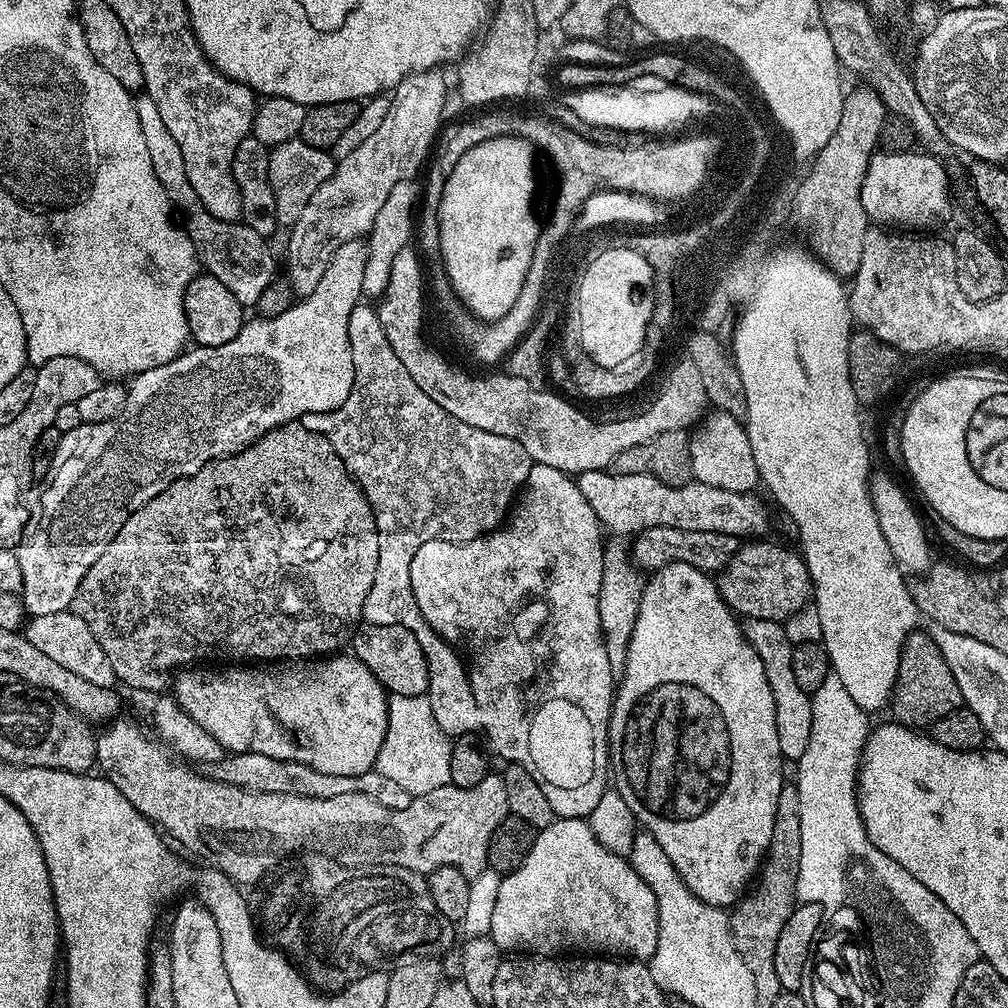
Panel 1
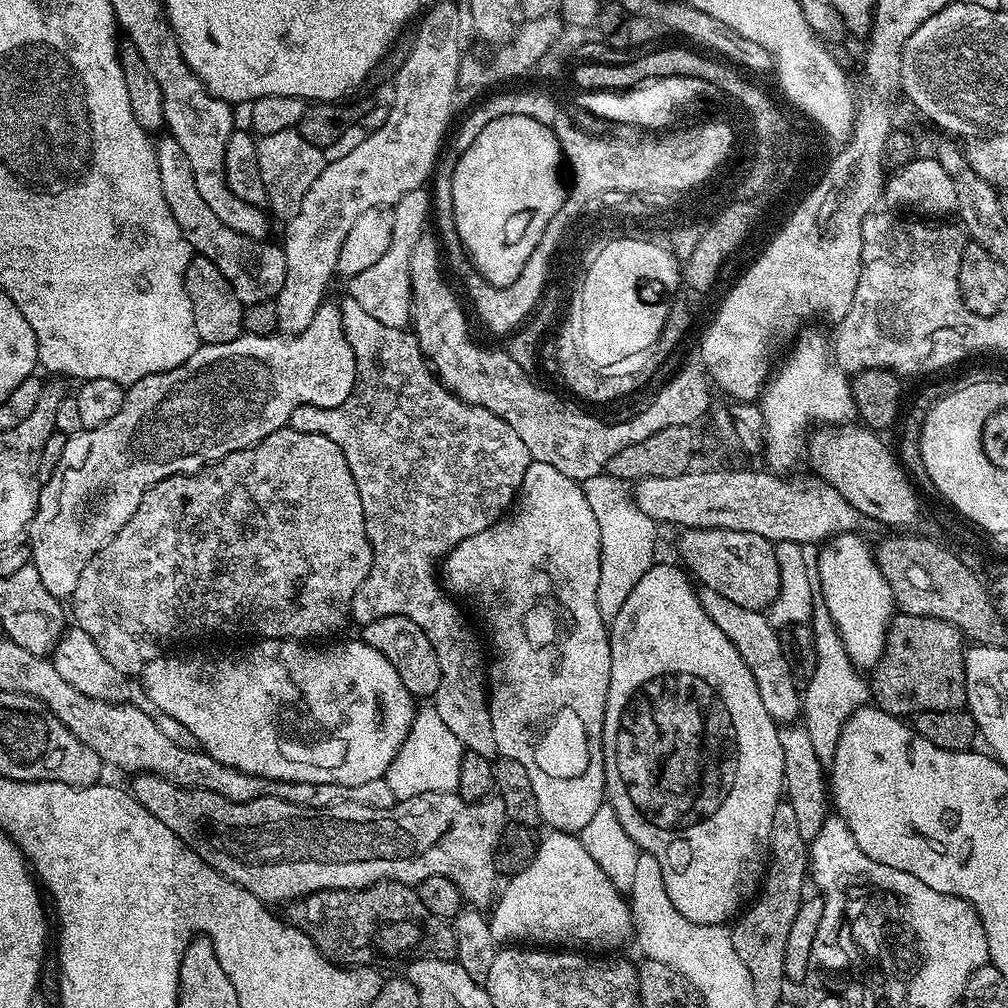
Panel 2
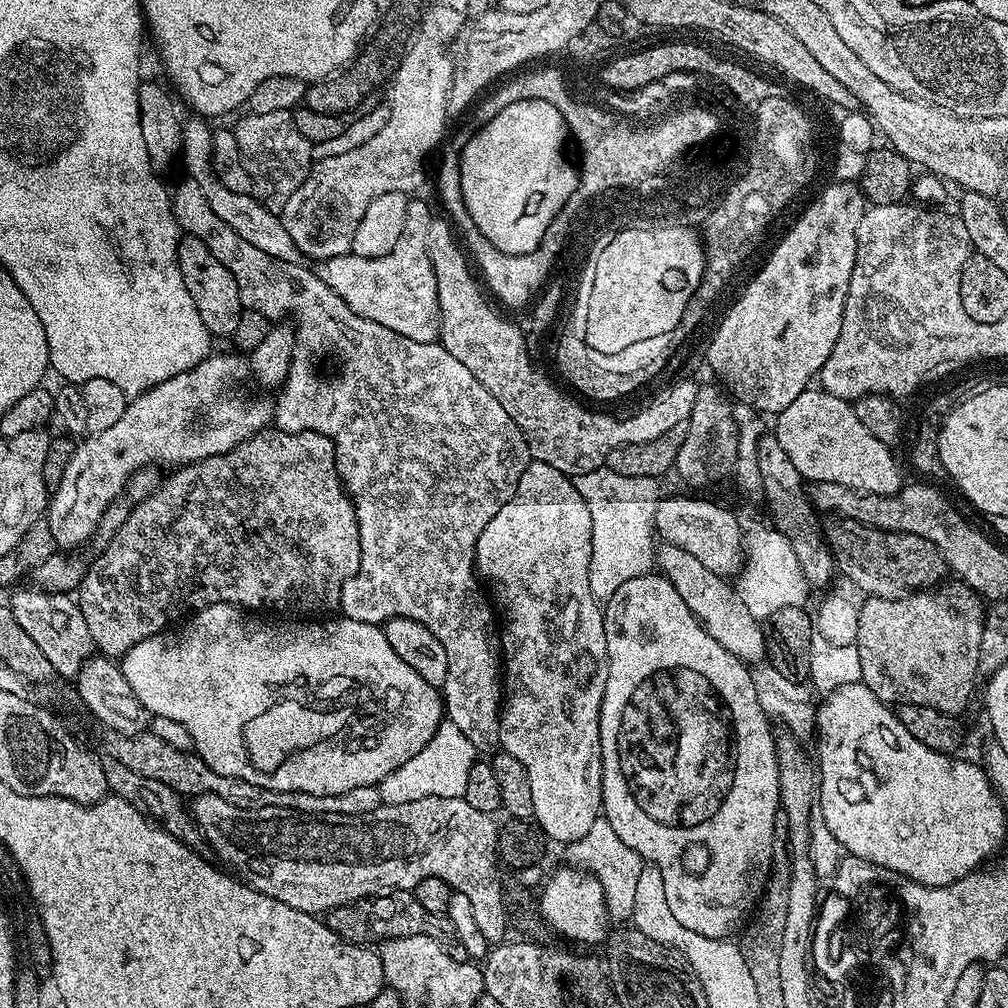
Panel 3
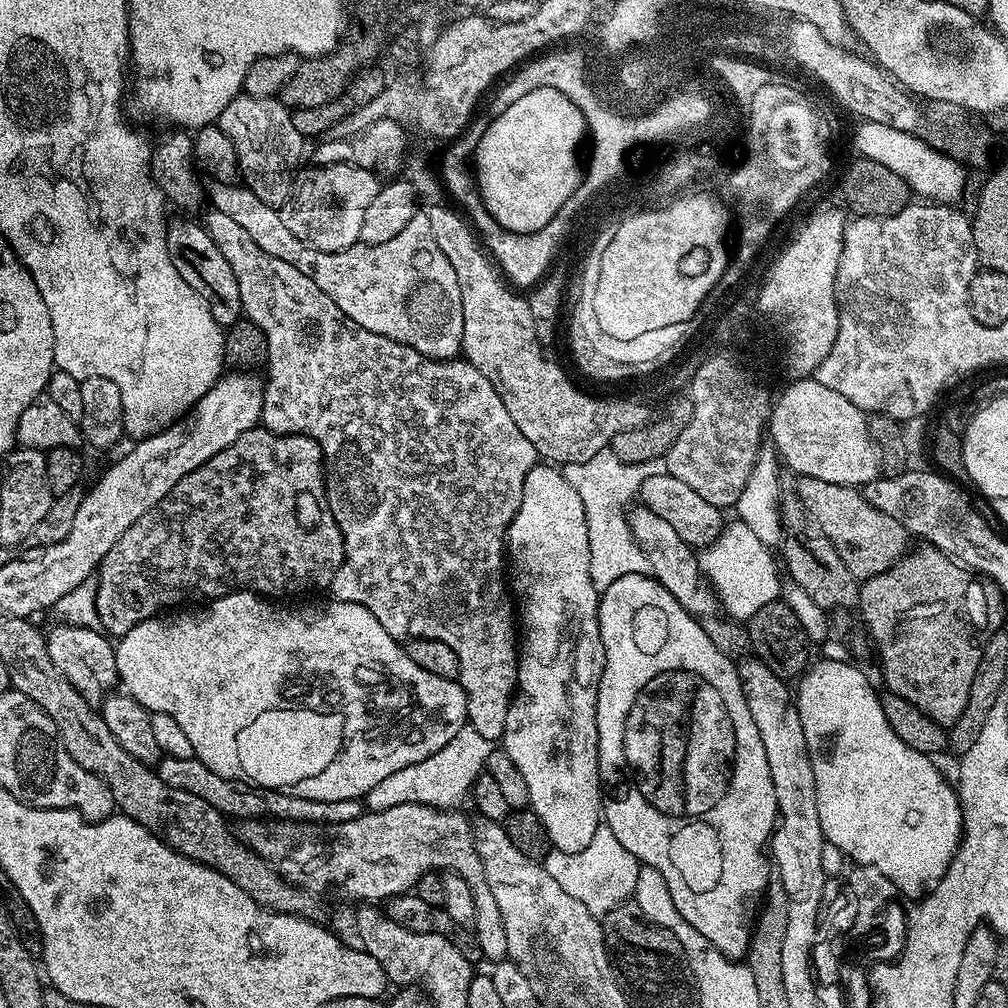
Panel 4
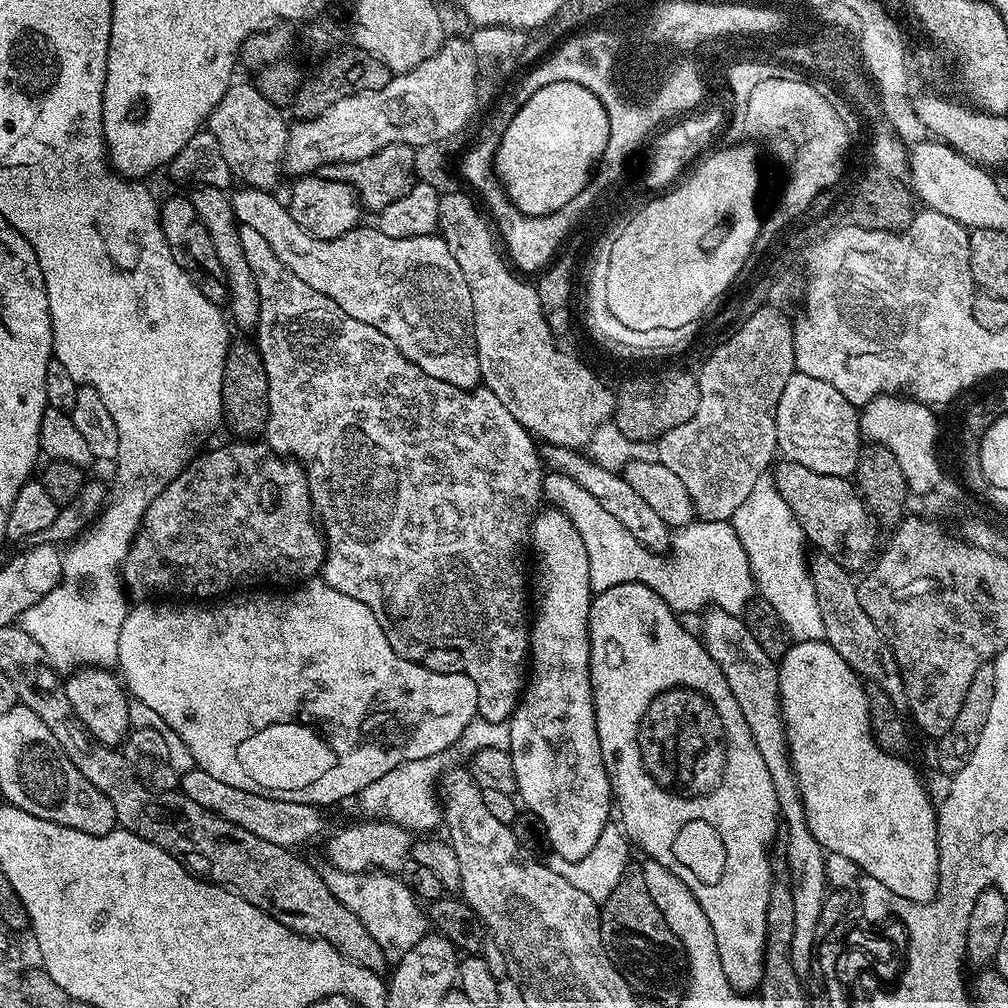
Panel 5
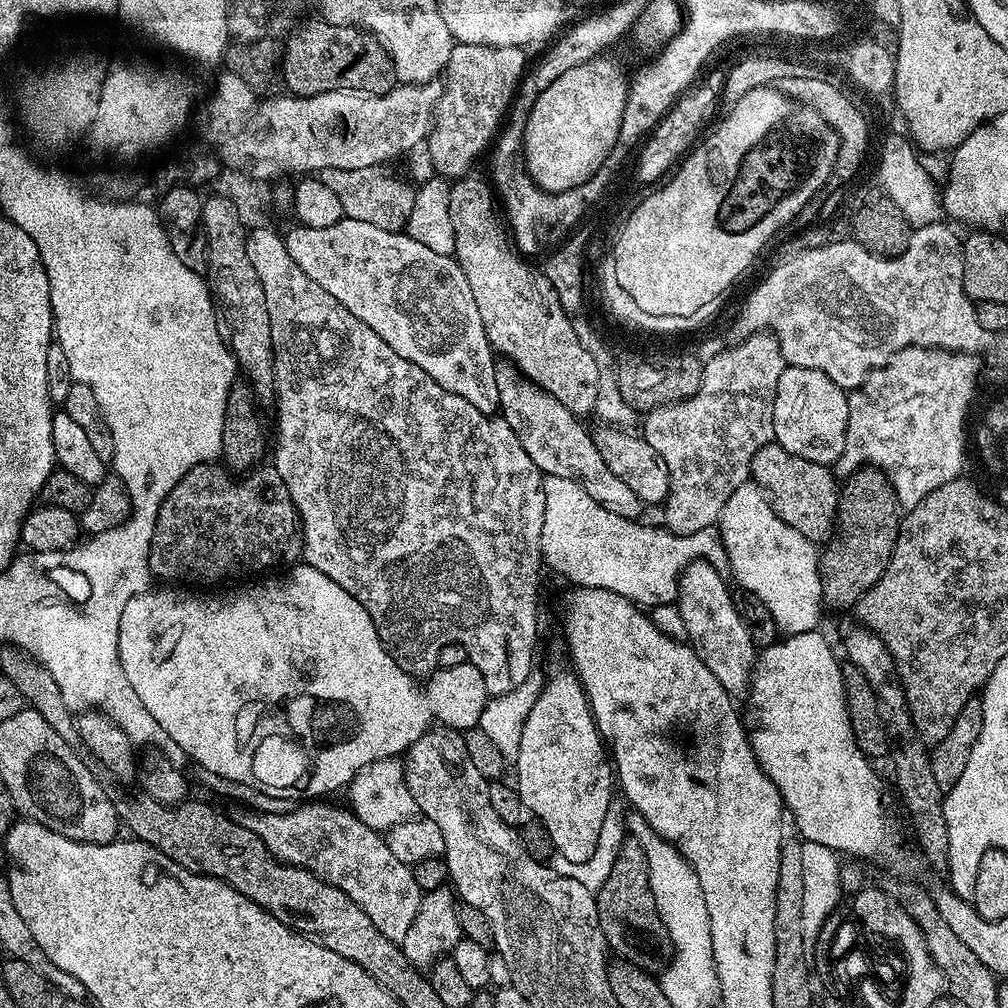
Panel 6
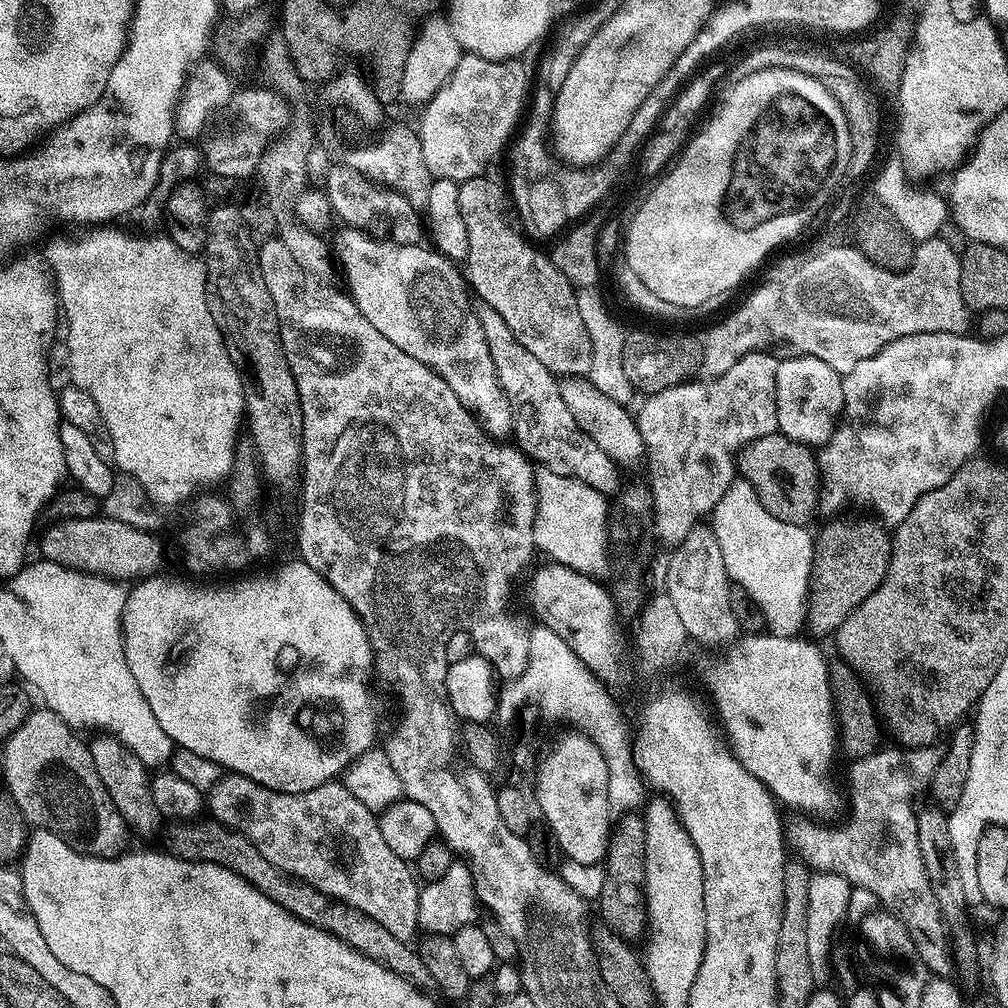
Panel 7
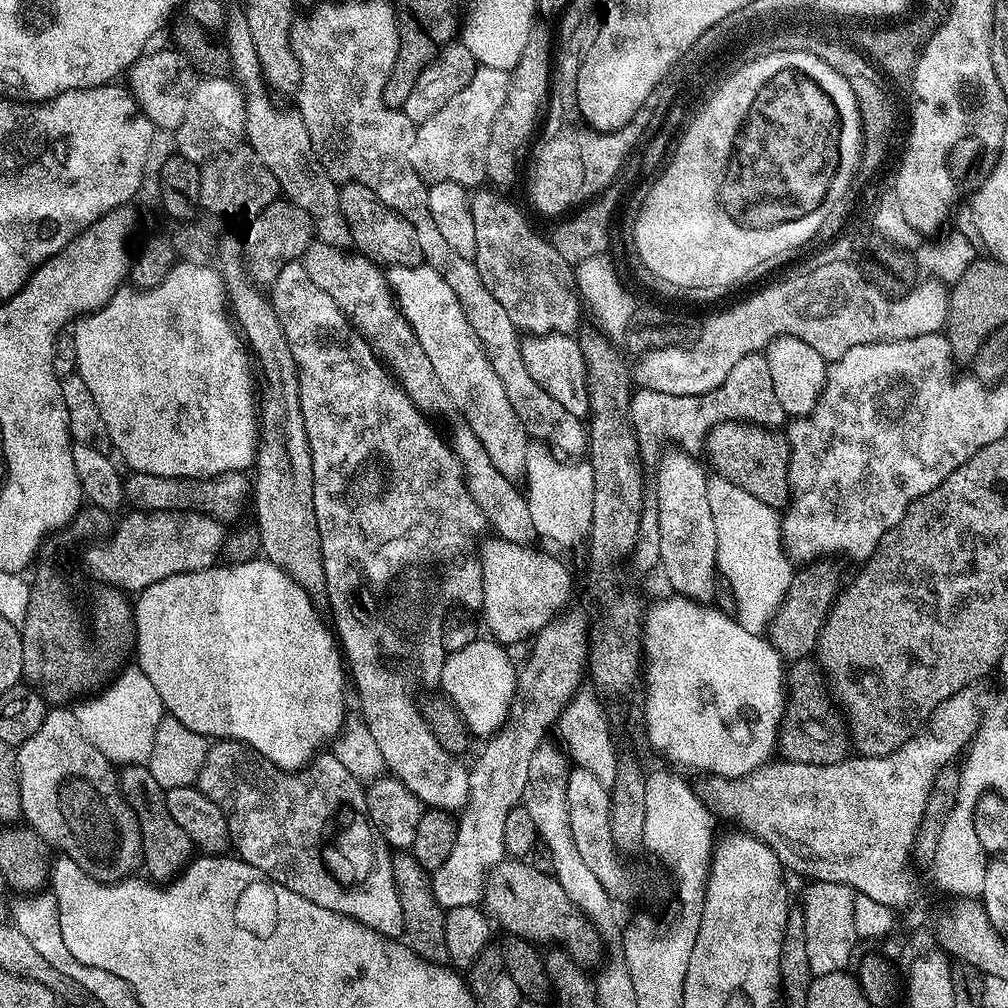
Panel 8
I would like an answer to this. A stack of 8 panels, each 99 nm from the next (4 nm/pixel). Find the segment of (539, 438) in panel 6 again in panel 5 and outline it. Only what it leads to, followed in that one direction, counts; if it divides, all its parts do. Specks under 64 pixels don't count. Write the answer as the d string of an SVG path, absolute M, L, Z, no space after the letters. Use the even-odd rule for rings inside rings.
M557 444L547 445L543 449L542 460L551 471L566 474L570 478L574 478L580 486L590 490L590 494L594 494L594 498L598 498L598 502L602 502L605 510L610 510L610 514L614 514L614 518L618 518L618 522L622 522L622 526L626 526L626 530L630 530L630 534L634 534L634 538L638 538L638 542L642 546L658 553L663 553L669 547L670 529L668 524L662 522L662 518L658 518L658 513L625 482L623 475L604 468L596 460L585 455L583 451L575 448L563 448Z

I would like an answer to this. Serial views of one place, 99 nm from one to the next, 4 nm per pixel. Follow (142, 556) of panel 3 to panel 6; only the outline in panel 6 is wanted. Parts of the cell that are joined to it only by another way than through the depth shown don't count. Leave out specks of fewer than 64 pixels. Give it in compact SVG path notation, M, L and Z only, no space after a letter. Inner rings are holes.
M213 462L194 466L194 470L190 470L180 479L178 486L174 486L174 490L170 490L170 494L162 502L162 506L158 510L156 529L152 535L152 549L148 555L148 567L151 568L153 577L157 581L176 582L172 580L181 580L184 583L181 585L184 586L191 585L188 584L191 580L196 584L216 584L219 580L226 579L227 576L240 576L243 572L264 572L267 568L281 567L280 569L283 569L285 566L295 565L301 559L302 537L300 534L300 515L290 498L290 490L286 490L286 482L282 482L282 478L278 474L275 466L264 467L257 466L251 472L245 472L235 476L228 471L227 467Z

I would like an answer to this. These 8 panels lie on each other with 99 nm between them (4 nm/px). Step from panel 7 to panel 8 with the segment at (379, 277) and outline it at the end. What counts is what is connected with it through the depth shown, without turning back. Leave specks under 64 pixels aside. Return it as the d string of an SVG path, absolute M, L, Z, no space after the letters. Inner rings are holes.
M423 262L414 266L391 266L386 272L388 287L395 297L396 307L404 316L406 322L411 326L414 334L426 355L430 358L434 373L438 376L438 381L445 388L451 407L457 408L461 412L463 423L468 424L474 434L478 436L482 446L486 448L487 454L494 466L512 481L519 481L526 470L526 454L530 437L518 414L514 414L514 406L510 406L510 398L506 398L506 386L502 386L502 378L494 374L494 366L490 366L490 358L484 353L484 347L480 344L478 334L466 322L466 314L458 302L458 294L450 290L450 285L446 283L446 278L438 274L429 264Z

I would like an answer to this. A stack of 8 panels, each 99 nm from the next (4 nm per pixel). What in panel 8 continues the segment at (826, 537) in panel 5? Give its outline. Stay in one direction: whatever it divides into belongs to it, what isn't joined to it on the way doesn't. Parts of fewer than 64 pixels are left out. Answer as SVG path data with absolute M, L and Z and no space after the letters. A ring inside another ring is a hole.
M731 420L712 428L708 434L707 452L721 477L736 483L766 506L780 510L789 503L791 484L788 471L792 451L783 431Z

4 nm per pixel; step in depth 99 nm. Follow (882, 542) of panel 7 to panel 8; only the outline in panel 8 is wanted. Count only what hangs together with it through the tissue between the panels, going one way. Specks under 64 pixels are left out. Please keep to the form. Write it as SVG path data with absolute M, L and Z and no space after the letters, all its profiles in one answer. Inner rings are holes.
M817 558L797 567L792 574L788 593L770 625L770 639L785 661L800 660L817 651L822 626L842 591L840 572L832 558Z

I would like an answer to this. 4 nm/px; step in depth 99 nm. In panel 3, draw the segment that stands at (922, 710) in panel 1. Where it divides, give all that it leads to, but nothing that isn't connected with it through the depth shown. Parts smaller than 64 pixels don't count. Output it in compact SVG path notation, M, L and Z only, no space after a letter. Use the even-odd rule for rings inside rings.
M963 582L949 588L933 586L927 590L909 592L907 596L891 600L881 596L868 596L858 614L858 634L855 642L858 663L862 665L861 681L883 704L913 704L934 706L934 710L947 716L959 717L972 700L972 691L980 676L978 646L982 642L985 601L979 592Z

